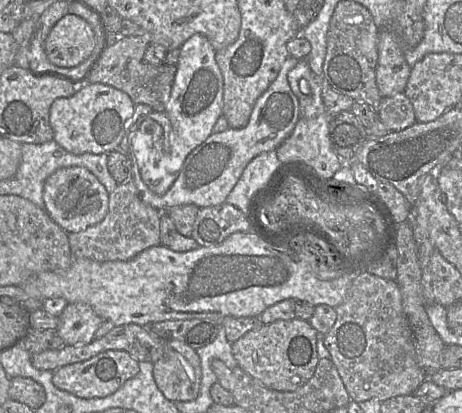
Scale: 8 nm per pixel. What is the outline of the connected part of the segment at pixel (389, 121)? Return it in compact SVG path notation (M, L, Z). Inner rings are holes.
M404 92L382 98L378 116L389 131L404 130L416 123L414 108Z

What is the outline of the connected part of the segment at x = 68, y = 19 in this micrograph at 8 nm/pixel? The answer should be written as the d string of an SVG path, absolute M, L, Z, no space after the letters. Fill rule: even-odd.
M67 14L49 32L44 49L48 60L63 68L76 67L93 52L95 33L83 18Z

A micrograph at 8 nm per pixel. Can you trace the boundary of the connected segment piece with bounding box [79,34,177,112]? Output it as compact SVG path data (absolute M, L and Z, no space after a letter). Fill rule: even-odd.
M144 34L134 35L134 36L127 36L127 37L118 37L112 45L107 45L104 48L101 55L97 59L96 63L93 65L92 69L90 70L90 72L88 73L86 78L84 79L83 83L80 84L79 86L83 86L84 84L97 84L97 83L98 84L106 84L106 85L112 86L112 87L114 87L118 90L121 90L121 91L125 92L131 98L131 100L134 102L135 105L137 105L137 104L146 104L146 105L151 106L153 111L164 112L165 107L166 107L166 105L169 101L169 98L170 98L172 85L173 85L175 74L176 74L176 71L177 71L177 66L176 65L167 65L167 64L151 65L151 64L148 64L147 62L145 62L144 61L144 54L145 54L145 51L147 50L147 48L149 46L150 46L150 43L149 43L147 37Z

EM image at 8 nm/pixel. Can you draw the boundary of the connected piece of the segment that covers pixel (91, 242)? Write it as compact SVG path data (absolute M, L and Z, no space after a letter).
M133 180L118 184L109 195L106 217L81 232L68 233L74 259L98 262L128 261L143 250L160 244L160 217L162 211L143 202Z

